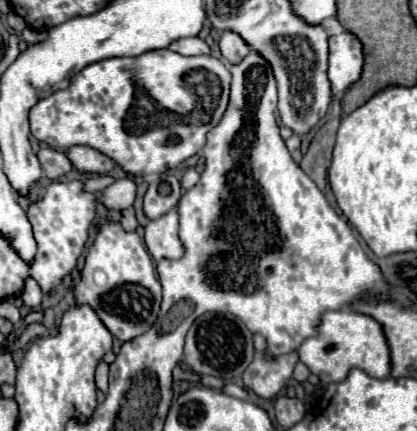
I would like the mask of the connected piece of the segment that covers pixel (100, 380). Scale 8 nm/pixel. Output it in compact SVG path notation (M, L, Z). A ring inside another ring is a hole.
M101 361L99 365L97 365L97 369L95 371L95 382L96 387L103 393L106 393L108 390L108 380L109 365L106 362Z

